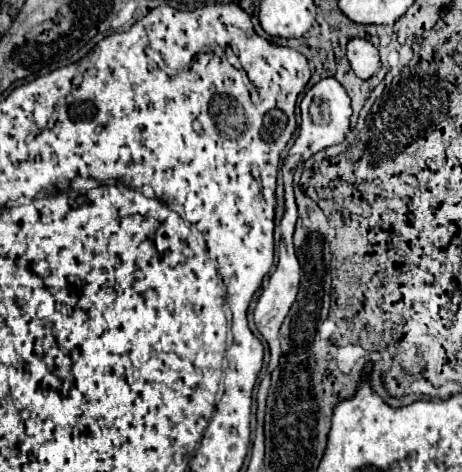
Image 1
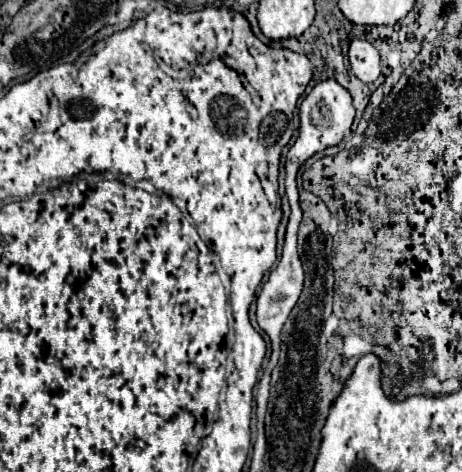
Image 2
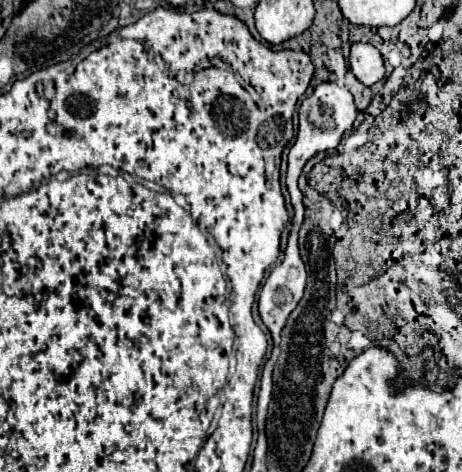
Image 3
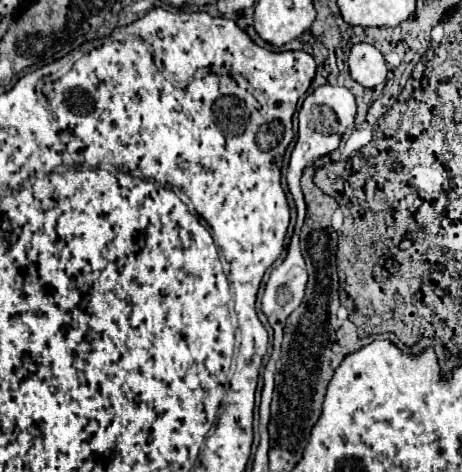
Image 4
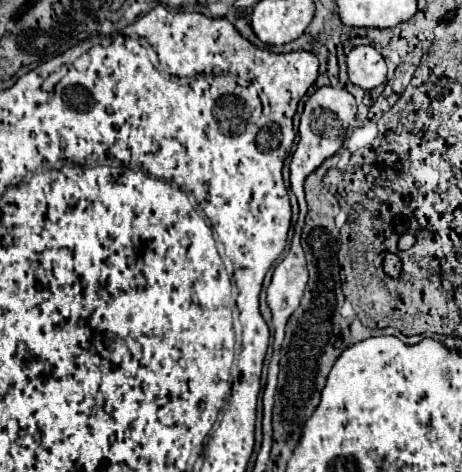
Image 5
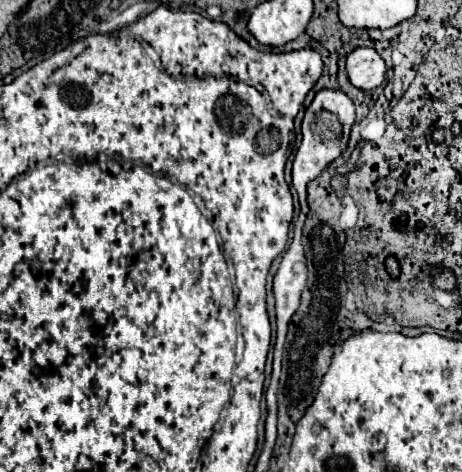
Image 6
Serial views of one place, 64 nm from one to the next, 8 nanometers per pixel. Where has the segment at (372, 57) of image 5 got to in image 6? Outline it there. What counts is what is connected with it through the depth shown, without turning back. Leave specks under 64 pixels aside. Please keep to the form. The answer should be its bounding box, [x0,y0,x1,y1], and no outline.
[346,48,386,92]

